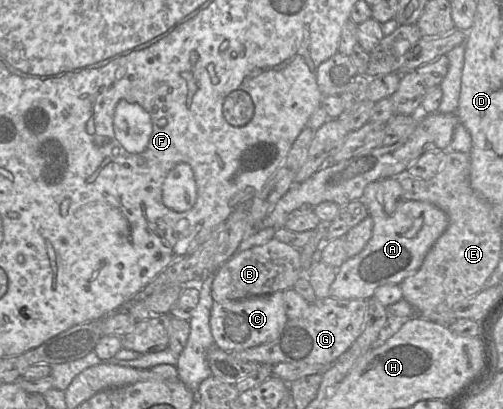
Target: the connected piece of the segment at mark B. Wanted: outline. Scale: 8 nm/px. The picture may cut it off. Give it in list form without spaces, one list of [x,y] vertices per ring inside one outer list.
[[[273,238],[263,245],[235,253],[223,263],[215,273],[211,295],[218,303],[269,295],[277,291],[293,289],[295,282],[303,274],[300,249]]]

